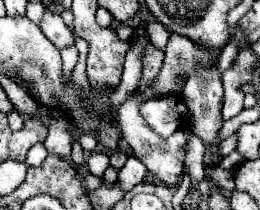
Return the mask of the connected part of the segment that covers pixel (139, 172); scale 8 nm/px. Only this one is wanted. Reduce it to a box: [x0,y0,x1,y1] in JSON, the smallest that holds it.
[118,156,148,192]

